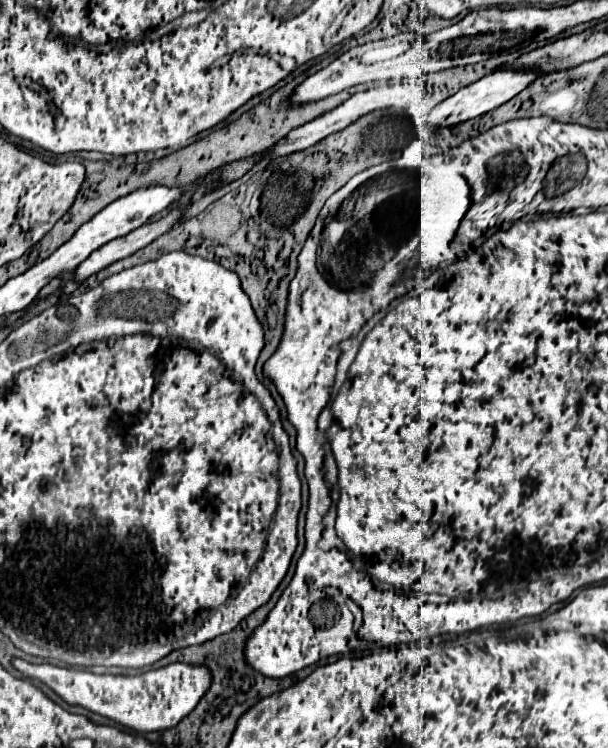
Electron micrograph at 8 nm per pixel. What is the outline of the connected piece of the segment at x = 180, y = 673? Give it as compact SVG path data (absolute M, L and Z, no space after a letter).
M13 658L11 664L21 672L25 674L27 678L33 678L33 680L39 680L43 684L47 684L57 696L61 696L65 702L69 704L79 704L95 714L101 714L101 716L107 716L127 728L133 728L137 732L155 732L155 730L165 730L165 728L173 728L177 726L177 722L181 718L185 718L199 702L199 696L203 696L203 692L209 690L209 668L203 666L203 664L185 664L185 662L173 662L173 664L167 664L163 668L157 668L157 670L149 670L149 672L141 672L137 676L123 676L123 674L93 674L93 672L87 672L87 670L77 670L77 668L59 668L59 666L53 666L53 664L31 664L31 662L25 662L21 658Z

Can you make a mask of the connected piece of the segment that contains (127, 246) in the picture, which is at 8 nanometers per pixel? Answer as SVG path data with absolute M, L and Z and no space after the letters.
M175 210L171 214L167 214L165 218L161 218L159 222L153 222L153 224L143 224L141 228L133 230L131 234L119 238L119 240L111 240L107 242L103 248L97 248L79 268L75 268L73 276L79 284L83 284L89 276L97 274L99 270L107 268L109 264L125 258L125 256L131 256L133 252L145 248L149 242L153 242L155 238L159 238L161 234L165 234L171 226L175 226L181 218L181 210Z

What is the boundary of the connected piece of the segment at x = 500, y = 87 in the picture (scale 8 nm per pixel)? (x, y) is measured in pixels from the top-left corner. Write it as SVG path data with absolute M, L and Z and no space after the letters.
M495 70L487 76L483 76L481 80L461 88L457 94L449 96L447 100L443 100L441 104L437 104L431 114L429 114L429 122L433 126L455 126L461 122L467 122L471 118L477 118L485 112L495 110L497 106L505 104L507 100L511 100L513 96L517 96L529 82L533 82L539 74L515 74L515 70Z

